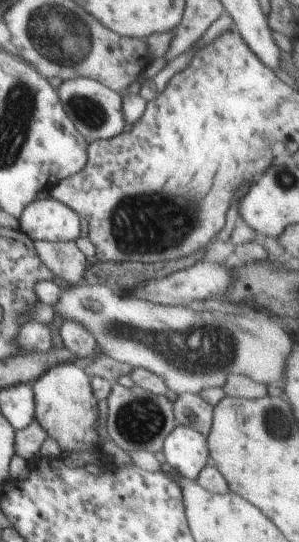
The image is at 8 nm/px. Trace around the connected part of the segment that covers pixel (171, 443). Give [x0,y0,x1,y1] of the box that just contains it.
[162,424,210,481]

